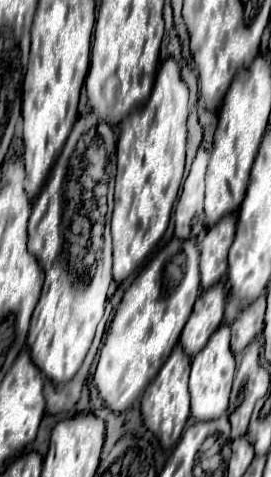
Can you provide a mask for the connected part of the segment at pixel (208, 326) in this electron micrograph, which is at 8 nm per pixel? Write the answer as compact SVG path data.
M224 282L210 286L208 290L204 290L198 296L194 310L180 334L180 346L186 350L188 356L194 356L198 350L202 350L202 346L206 346L210 334L222 322L226 298L228 298L228 290L226 290Z

